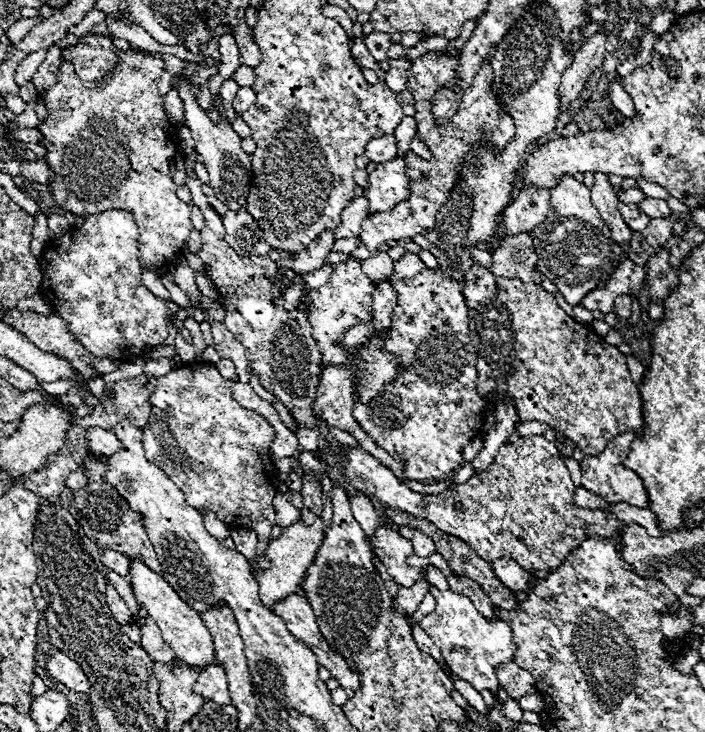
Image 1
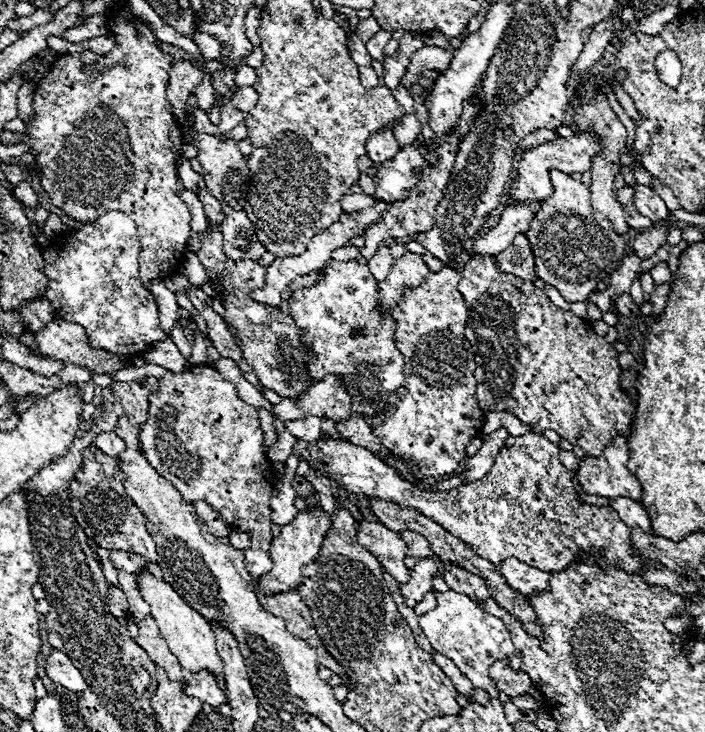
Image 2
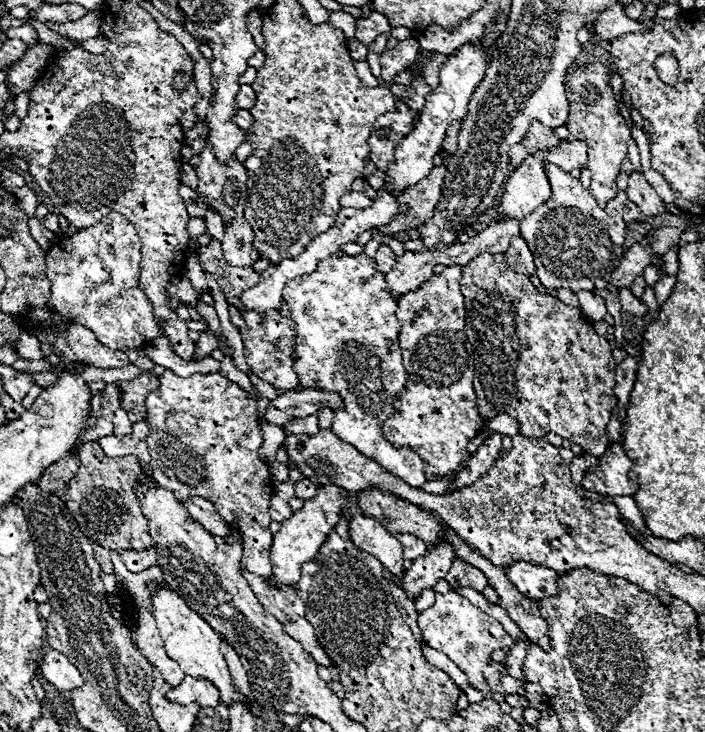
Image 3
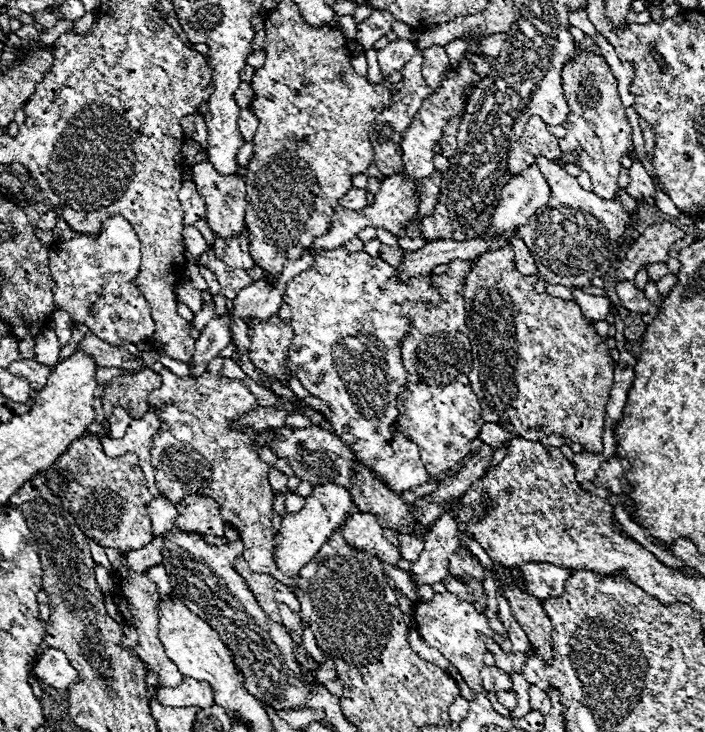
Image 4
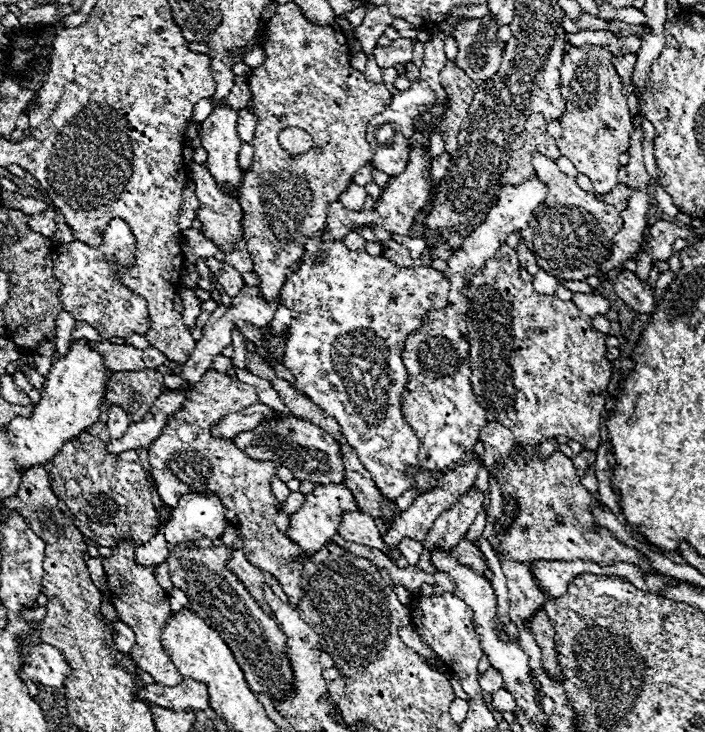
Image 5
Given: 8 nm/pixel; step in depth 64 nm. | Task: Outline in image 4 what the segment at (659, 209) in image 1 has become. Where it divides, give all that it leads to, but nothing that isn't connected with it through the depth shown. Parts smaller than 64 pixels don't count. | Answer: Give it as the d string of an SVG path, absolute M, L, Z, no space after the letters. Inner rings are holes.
M636 160L632 164L632 168L628 170L628 176L630 176L630 182L628 182L626 192L642 204L654 204L656 202L656 188L654 188L648 172L642 168L640 160Z

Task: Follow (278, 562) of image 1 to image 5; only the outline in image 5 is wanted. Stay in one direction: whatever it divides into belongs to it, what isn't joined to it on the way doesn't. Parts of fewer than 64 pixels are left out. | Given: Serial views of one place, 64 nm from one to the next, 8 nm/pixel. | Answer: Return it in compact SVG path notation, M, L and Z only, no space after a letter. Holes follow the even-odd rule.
M318 484L314 492L306 494L306 500L302 508L290 516L290 526L286 530L286 536L300 546L302 556L310 558L310 554L316 554L330 538L338 532L340 526L340 514L358 510L358 504L352 496L352 492L344 484Z

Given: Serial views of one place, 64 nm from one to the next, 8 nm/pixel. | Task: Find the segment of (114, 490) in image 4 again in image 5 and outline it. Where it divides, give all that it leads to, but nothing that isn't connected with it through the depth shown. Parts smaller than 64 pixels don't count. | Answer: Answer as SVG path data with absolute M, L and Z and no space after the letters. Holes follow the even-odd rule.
M82 432L78 438L66 442L48 462L48 474L52 492L60 500L58 508L66 512L74 520L76 528L98 546L114 548L124 538L130 538L136 546L142 546L156 536L158 528L152 494L146 472L134 450L110 454L106 450L106 442Z

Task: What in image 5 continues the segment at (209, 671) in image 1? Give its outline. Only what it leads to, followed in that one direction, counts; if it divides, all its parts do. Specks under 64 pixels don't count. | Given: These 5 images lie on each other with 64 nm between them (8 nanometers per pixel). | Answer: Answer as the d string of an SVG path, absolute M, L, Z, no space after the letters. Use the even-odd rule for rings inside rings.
M186 678L182 686L174 688L158 686L158 682L146 684L138 692L138 698L142 698L148 706L162 706L170 710L206 710L210 706L208 686L192 678Z

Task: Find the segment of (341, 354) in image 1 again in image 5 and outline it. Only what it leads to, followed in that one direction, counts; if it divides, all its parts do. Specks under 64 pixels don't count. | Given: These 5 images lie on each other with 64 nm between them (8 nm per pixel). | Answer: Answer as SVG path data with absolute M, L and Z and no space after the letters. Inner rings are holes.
M314 236L308 244L306 244L306 254L310 256L318 256L322 254L324 260L322 264L314 264L314 262L304 262L304 266L292 276L292 280L288 280L284 284L284 288L280 290L280 298L284 302L286 308L292 310L292 324L290 324L290 338L286 340L286 350L284 350L284 366L294 374L298 388L308 394L314 402L318 402L318 406L322 406L322 410L326 410L328 414L332 414L332 418L338 420L340 430L344 434L344 438L348 440L348 444L356 450L358 458L362 460L362 464L366 466L366 470L372 474L372 480L376 482L376 486L380 488L380 492L388 498L388 500L396 500L402 492L406 492L408 488L414 486L414 478L406 476L406 468L414 466L414 468L422 468L418 462L418 438L414 436L414 432L410 430L410 426L406 424L404 416L402 416L402 404L400 404L400 394L406 390L406 382L408 382L408 372L402 364L402 348L404 348L404 340L418 330L420 326L420 318L424 312L428 310L440 310L442 306L446 306L446 292L450 282L444 278L442 272L436 272L432 268L404 268L404 266L396 266L390 260L386 260L384 256L370 256L366 252L362 252L362 262L360 262L360 254L348 250L342 242L322 242L320 236Z

